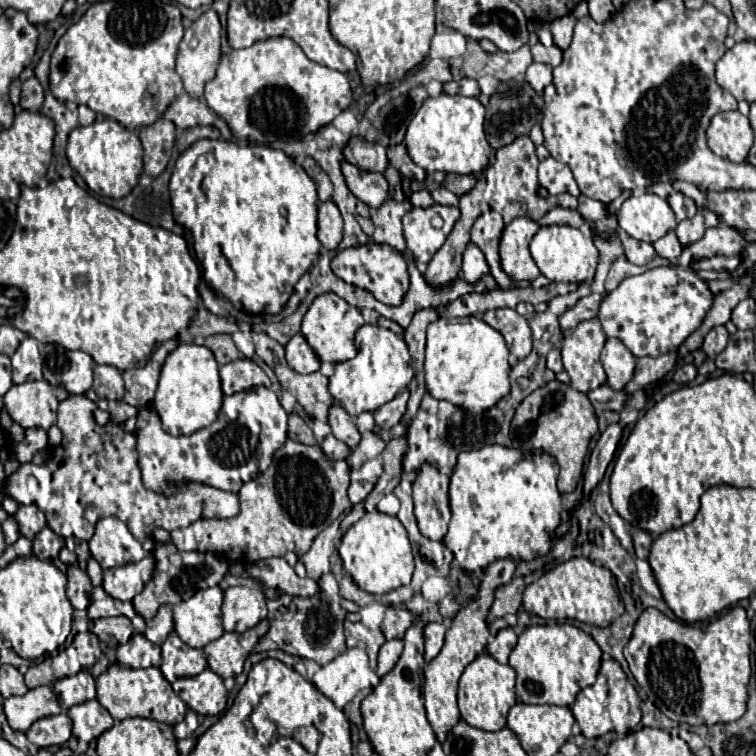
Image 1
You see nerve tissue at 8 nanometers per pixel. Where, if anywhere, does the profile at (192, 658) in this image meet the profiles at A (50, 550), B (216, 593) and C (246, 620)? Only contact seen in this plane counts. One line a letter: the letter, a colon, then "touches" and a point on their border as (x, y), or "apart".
A: apart
B: touches (186, 643)
C: apart

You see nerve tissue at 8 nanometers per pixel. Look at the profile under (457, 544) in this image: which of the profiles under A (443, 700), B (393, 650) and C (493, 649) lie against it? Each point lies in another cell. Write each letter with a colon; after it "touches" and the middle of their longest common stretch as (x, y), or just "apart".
A: touches (499, 559)
B: apart
C: apart

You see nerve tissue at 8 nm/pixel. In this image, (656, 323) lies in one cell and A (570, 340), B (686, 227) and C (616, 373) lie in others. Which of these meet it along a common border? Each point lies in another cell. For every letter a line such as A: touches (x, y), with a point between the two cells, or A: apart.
A: touches (602, 327)
B: apart
C: touches (624, 345)

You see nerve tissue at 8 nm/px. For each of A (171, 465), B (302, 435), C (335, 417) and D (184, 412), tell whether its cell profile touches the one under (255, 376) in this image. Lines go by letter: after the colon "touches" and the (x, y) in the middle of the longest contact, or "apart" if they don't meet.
A: touches (247, 389)
B: apart
C: apart
D: touches (220, 381)

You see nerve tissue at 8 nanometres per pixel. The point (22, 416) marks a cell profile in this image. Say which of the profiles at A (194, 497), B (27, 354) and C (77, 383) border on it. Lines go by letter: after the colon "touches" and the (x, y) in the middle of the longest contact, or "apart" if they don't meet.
A: touches (56, 413)
B: touches (27, 381)
C: touches (48, 383)

